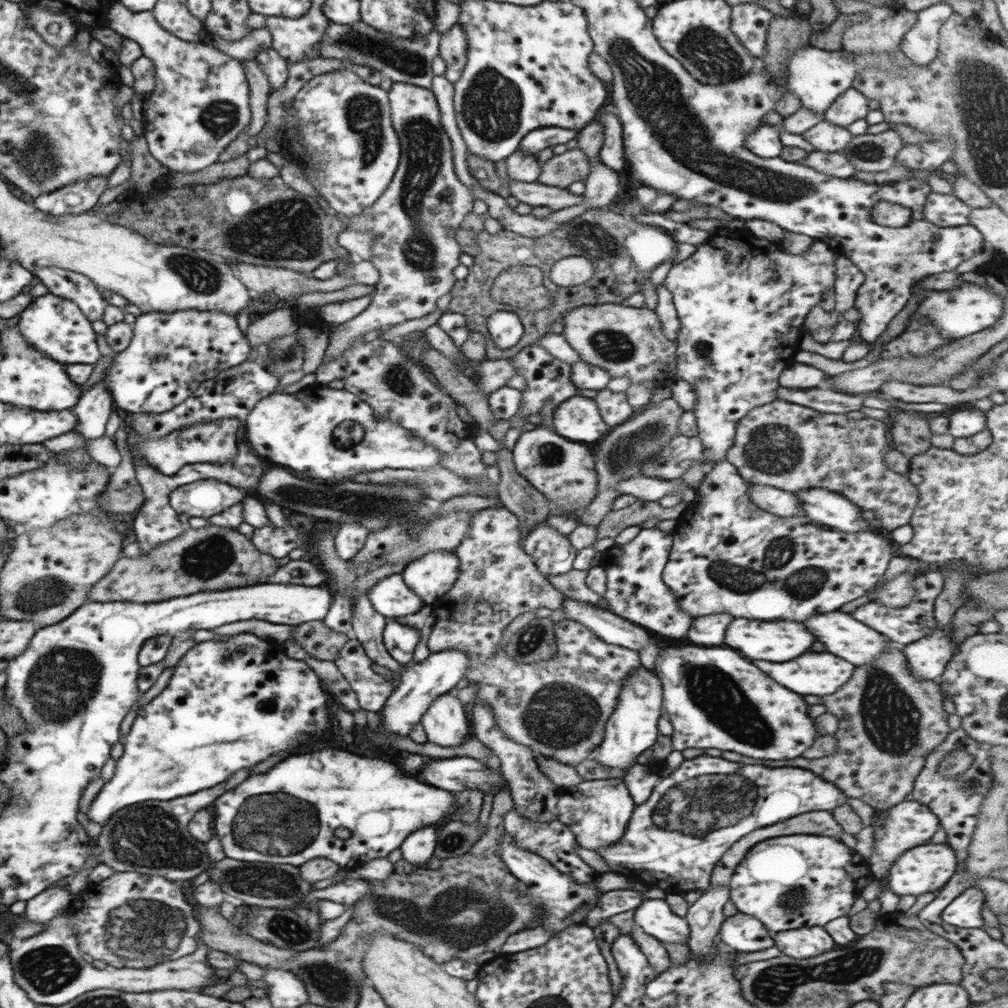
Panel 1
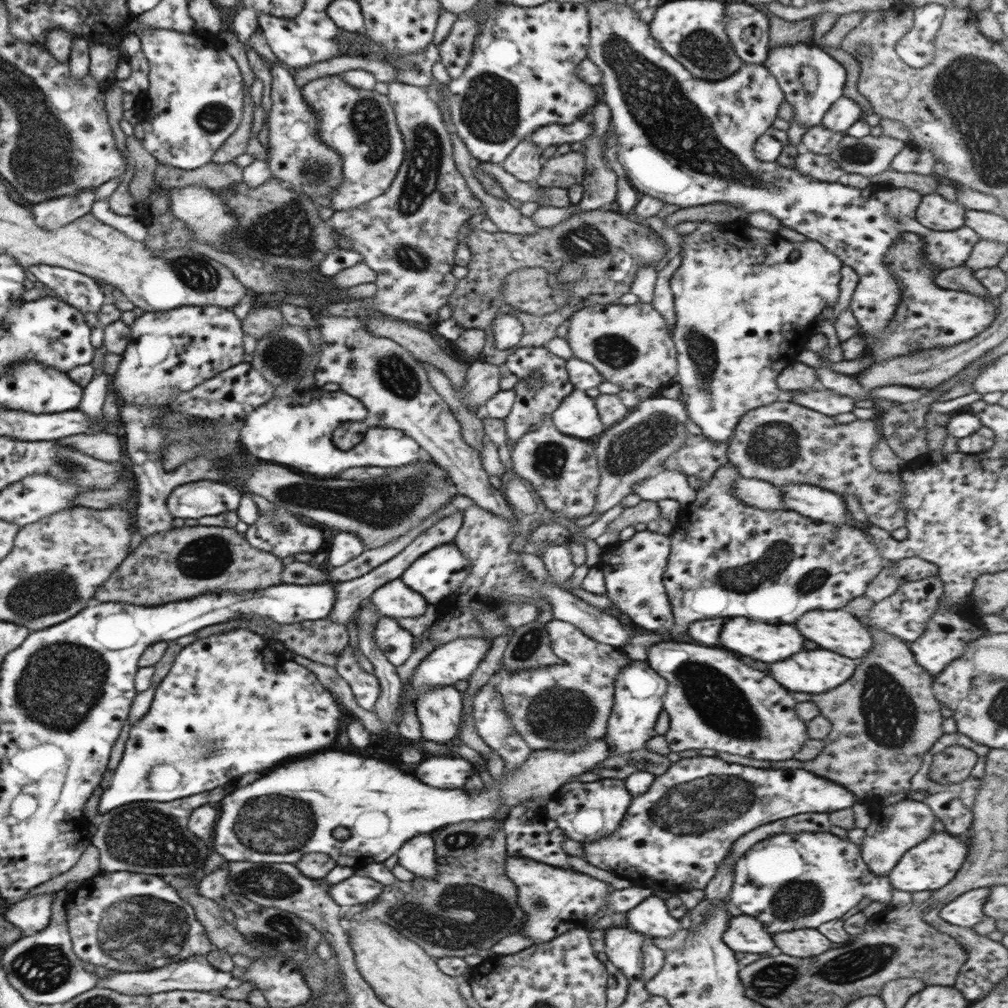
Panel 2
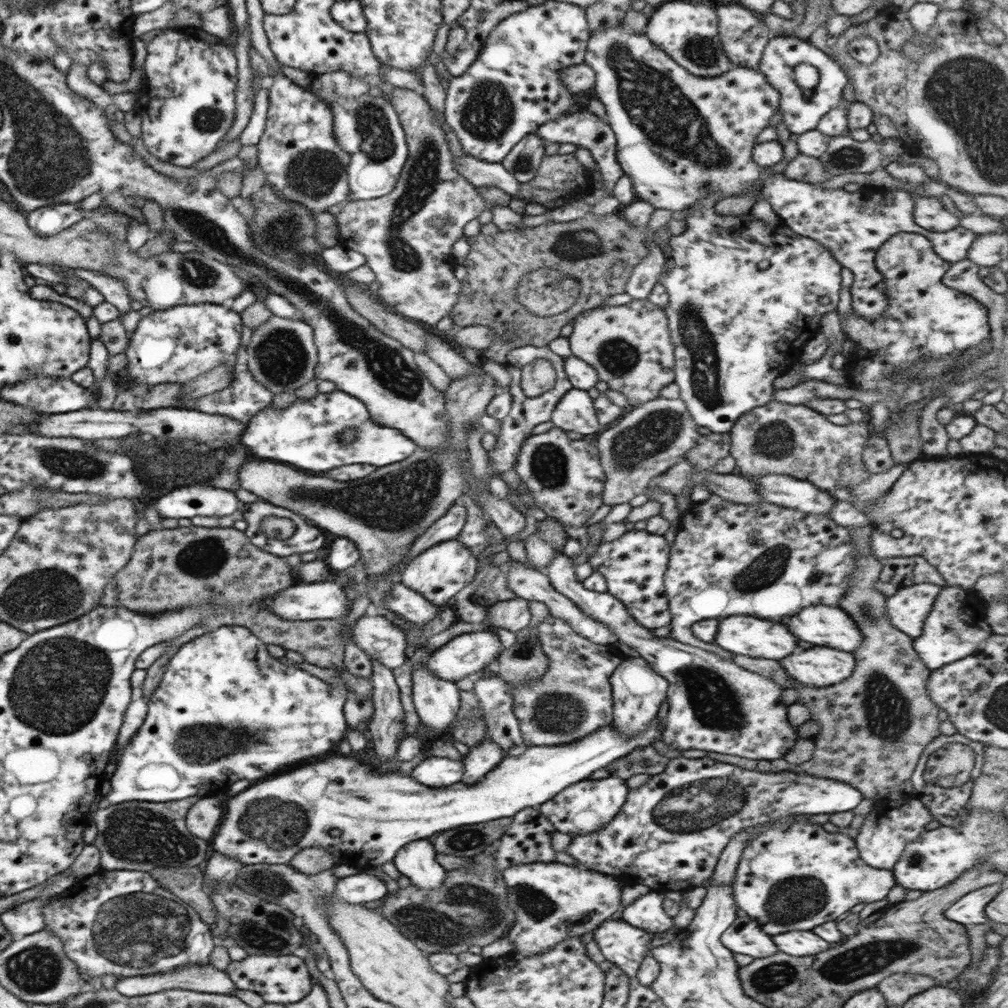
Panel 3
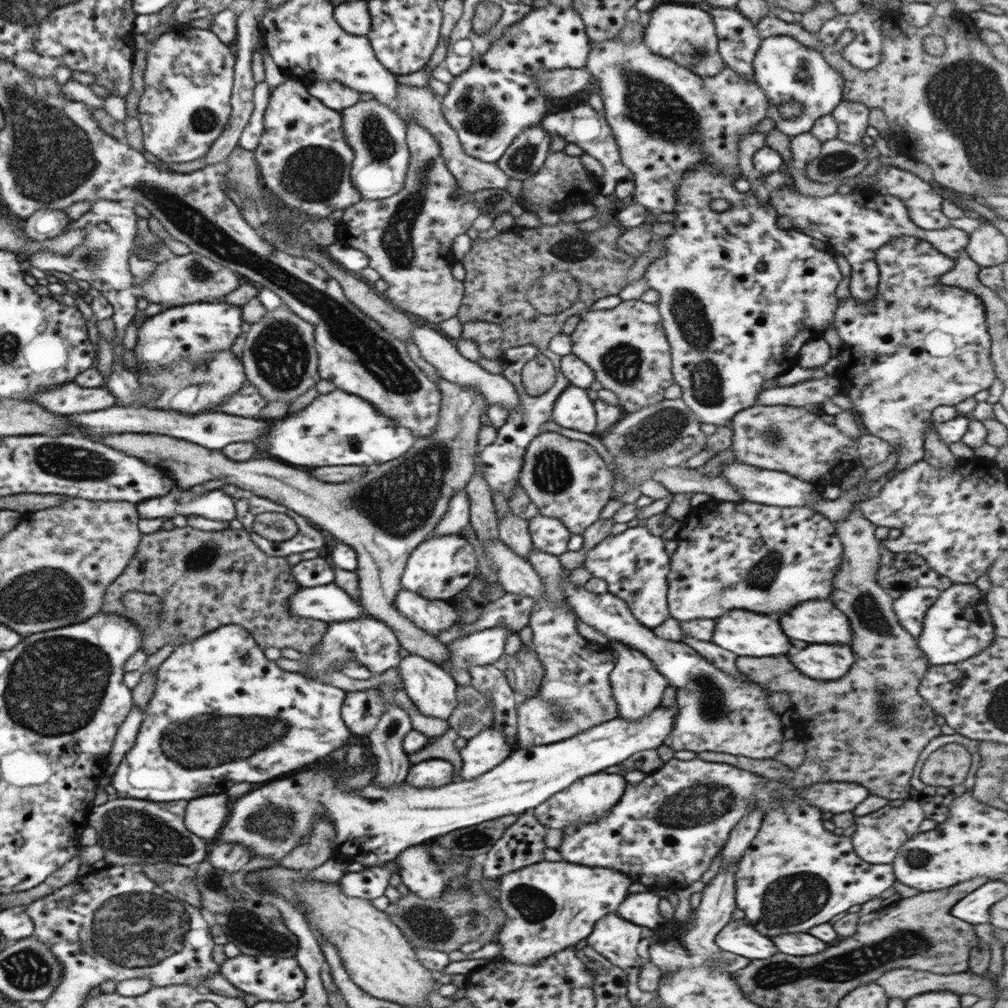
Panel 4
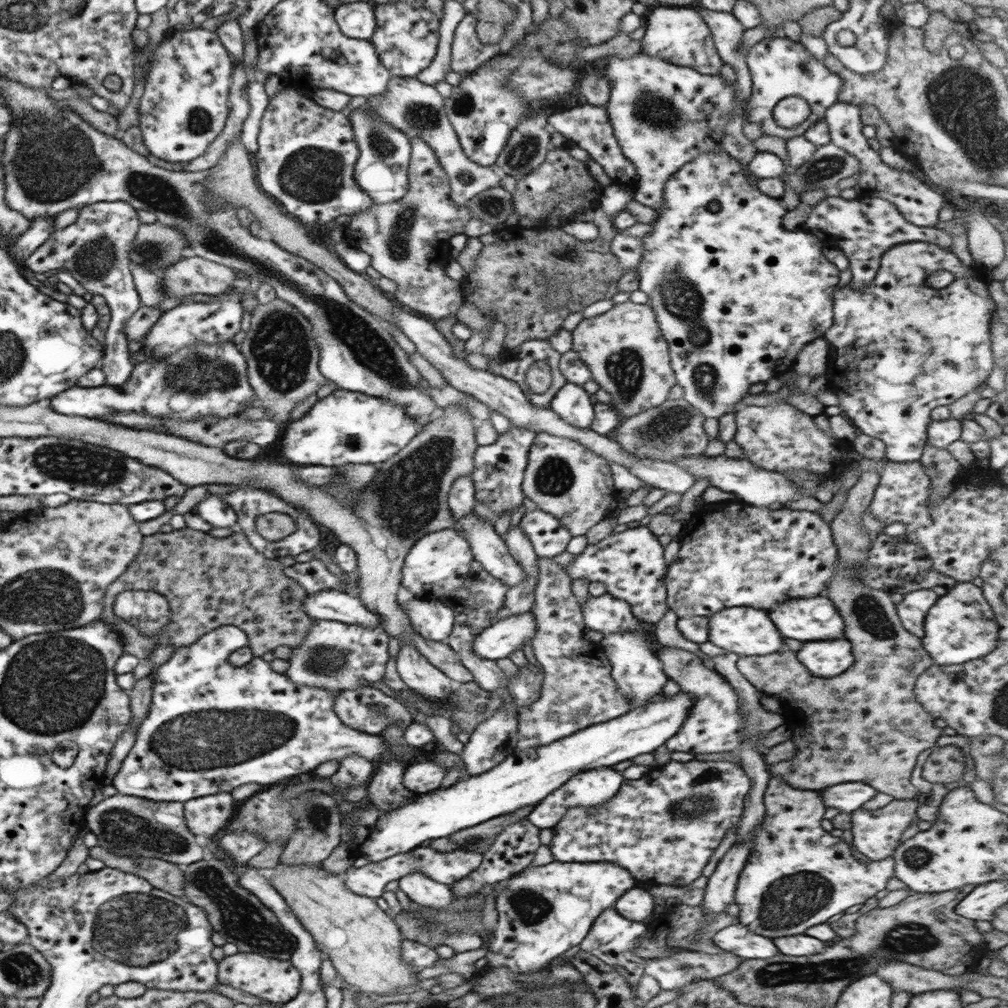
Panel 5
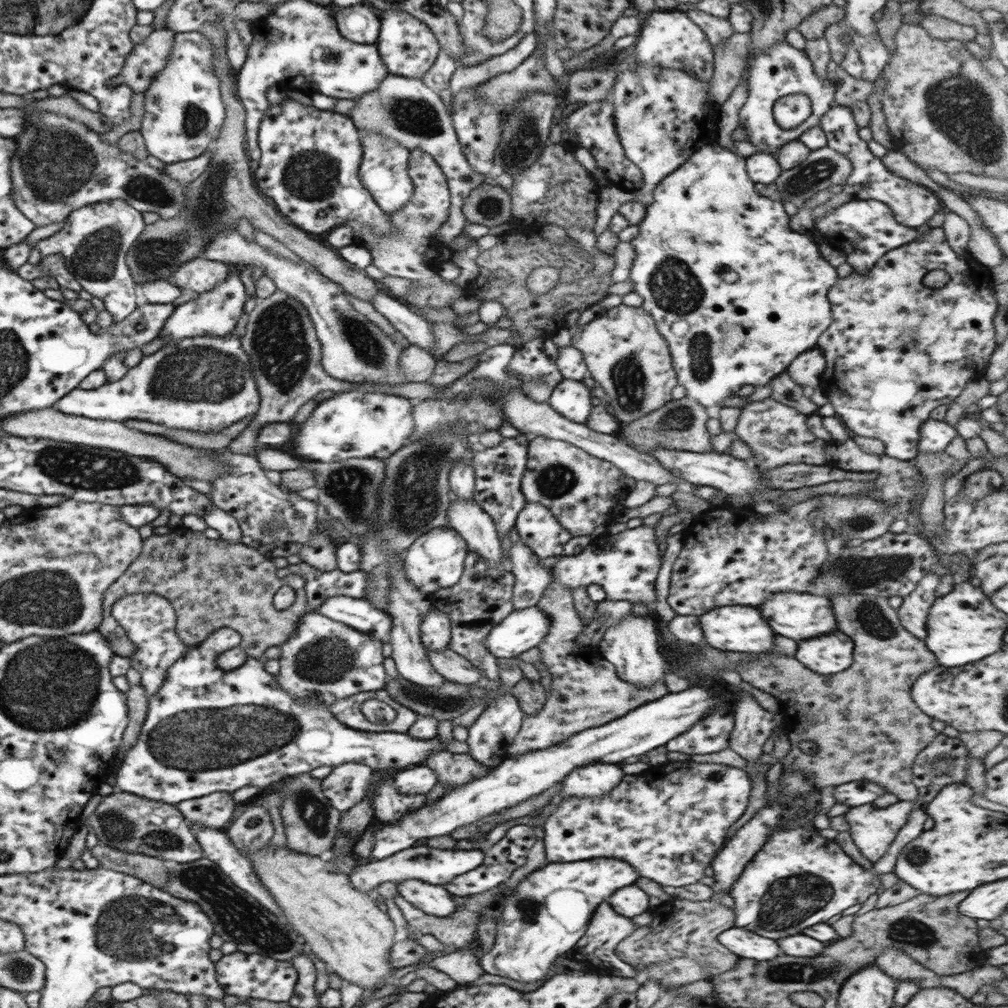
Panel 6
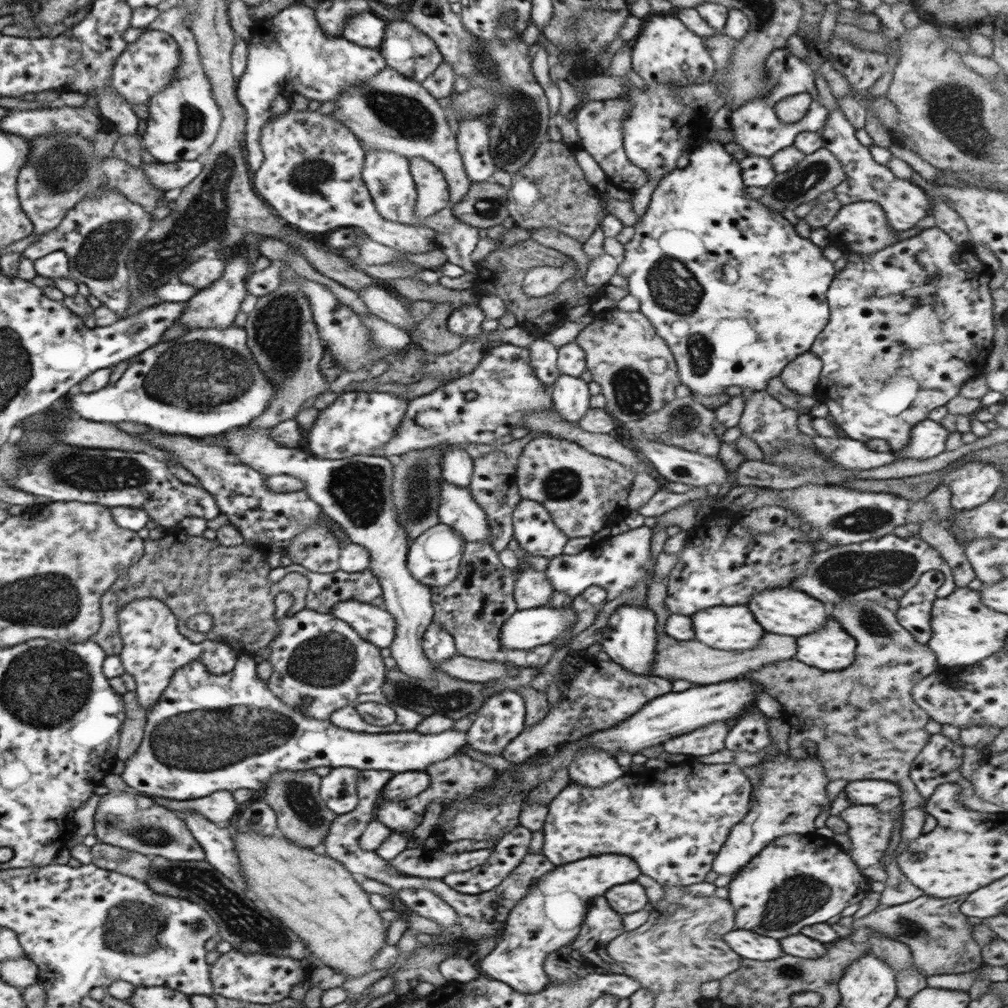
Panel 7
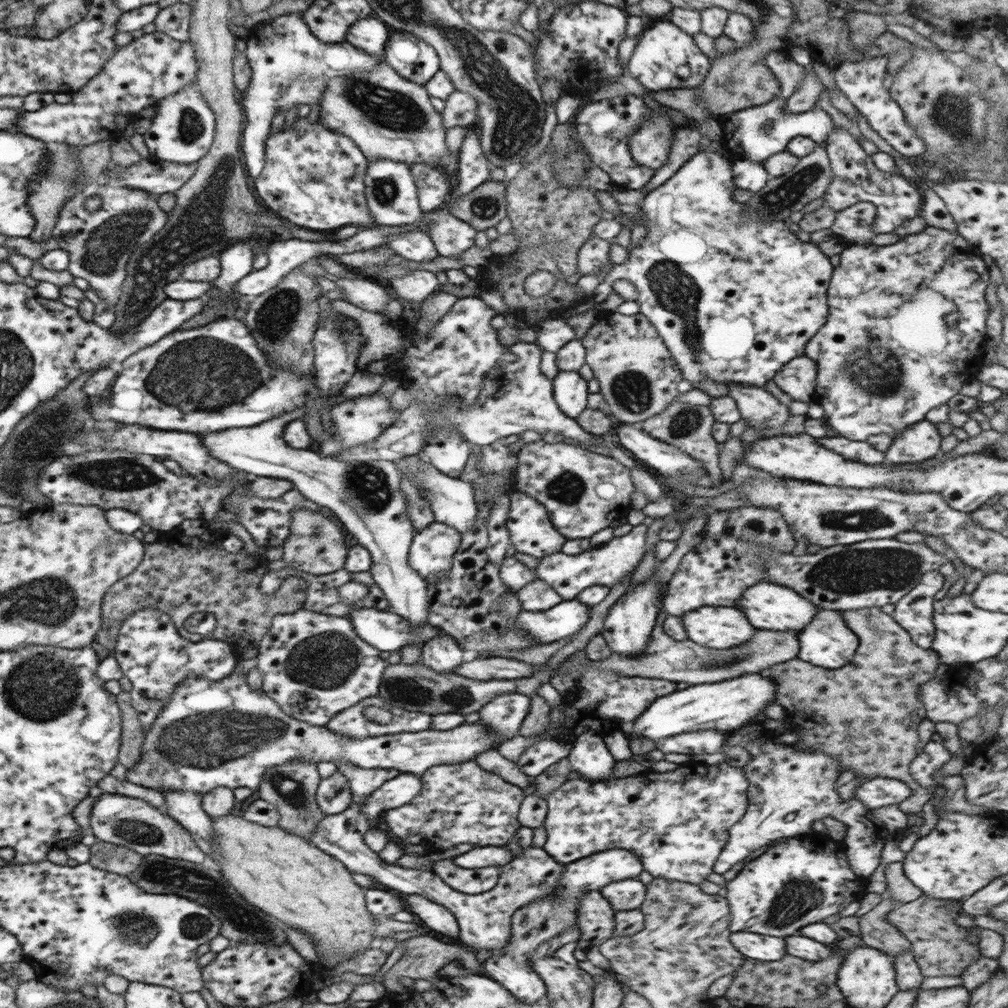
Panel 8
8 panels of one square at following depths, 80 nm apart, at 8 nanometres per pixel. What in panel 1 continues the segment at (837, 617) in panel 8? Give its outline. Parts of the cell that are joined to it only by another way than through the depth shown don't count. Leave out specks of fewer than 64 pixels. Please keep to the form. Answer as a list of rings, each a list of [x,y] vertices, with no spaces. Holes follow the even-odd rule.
[[[808,652],[808,654],[798,656],[798,660],[790,660],[790,662],[782,662],[782,664],[770,664],[764,660],[758,660],[754,664],[762,672],[766,672],[770,678],[774,678],[778,684],[782,684],[784,688],[790,688],[792,692],[802,694],[802,696],[812,694],[812,696],[819,697],[832,694],[840,689],[856,669],[850,662],[846,662],[838,656],[832,656],[830,652]]]

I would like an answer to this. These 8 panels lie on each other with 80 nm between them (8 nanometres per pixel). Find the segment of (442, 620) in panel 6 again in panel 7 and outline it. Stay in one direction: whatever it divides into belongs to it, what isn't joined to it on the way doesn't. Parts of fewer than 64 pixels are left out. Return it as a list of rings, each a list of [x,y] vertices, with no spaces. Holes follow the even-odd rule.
[[[431,622],[423,634],[423,651],[434,667],[458,653],[452,635],[437,622]]]

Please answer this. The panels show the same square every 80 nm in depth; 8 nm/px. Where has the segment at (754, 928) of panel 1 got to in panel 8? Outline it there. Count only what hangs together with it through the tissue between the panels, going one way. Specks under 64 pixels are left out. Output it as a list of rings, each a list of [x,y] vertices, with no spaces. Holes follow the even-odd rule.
[[[732,932],[730,942],[747,958],[766,962],[780,960],[786,954],[786,941],[777,936],[755,932]]]

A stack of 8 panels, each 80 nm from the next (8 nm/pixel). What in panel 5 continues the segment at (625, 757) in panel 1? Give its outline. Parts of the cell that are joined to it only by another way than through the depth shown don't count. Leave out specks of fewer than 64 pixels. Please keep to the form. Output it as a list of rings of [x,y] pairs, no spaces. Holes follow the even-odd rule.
[[[644,625],[643,631],[620,631],[605,635],[600,643],[604,656],[611,662],[612,678],[619,691],[629,700],[629,710],[645,707],[662,692],[667,676],[662,668],[661,660],[655,650],[652,650],[650,641],[654,640],[651,627]]]

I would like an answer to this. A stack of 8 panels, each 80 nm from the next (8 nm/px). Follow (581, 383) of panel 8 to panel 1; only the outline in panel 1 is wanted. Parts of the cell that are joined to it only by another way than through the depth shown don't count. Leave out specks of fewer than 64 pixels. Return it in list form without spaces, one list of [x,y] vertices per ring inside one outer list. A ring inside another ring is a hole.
[[[580,394],[555,407],[552,422],[559,436],[582,444],[603,440],[613,430],[604,423],[596,402]]]

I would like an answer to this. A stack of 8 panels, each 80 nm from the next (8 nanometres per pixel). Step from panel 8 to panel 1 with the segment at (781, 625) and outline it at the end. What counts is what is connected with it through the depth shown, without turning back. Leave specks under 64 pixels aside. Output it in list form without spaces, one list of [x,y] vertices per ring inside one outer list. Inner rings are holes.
[[[838,610],[828,612],[828,614],[814,614],[804,624],[806,624],[808,632],[814,634],[816,640],[822,642],[830,654],[836,654],[836,656],[852,662],[854,666],[866,666],[868,663],[874,662],[882,653],[885,653],[885,650],[890,648],[890,644],[893,644],[884,634],[856,620],[851,613],[838,612]]]

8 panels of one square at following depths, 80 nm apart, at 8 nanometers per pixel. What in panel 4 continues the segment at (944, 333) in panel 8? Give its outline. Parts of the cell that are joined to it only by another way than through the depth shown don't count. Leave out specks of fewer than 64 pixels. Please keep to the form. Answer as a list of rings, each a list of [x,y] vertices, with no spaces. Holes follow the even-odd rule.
[[[901,236],[900,238],[894,238],[889,241],[888,244],[881,246],[876,252],[876,262],[879,266],[879,283],[877,286],[877,297],[869,304],[861,303],[858,299],[855,299],[852,295],[845,299],[838,299],[838,308],[835,312],[835,319],[833,325],[836,332],[842,342],[842,349],[838,353],[837,357],[840,359],[840,366],[832,376],[838,378],[840,381],[840,390],[838,393],[844,395],[852,401],[852,411],[857,416],[859,425],[864,433],[876,436],[889,443],[892,448],[897,450],[897,463],[892,471],[884,472],[883,476],[878,477],[878,480],[874,481],[866,490],[869,492],[870,499],[876,498],[881,491],[883,484],[900,469],[906,469],[912,464],[917,463],[924,458],[924,437],[928,433],[928,423],[931,421],[931,414],[934,408],[938,406],[956,406],[964,400],[970,399],[976,395],[976,393],[982,390],[988,390],[992,384],[995,384],[997,378],[995,376],[995,368],[993,361],[991,360],[991,336],[987,327],[987,314],[985,304],[980,300],[974,291],[969,291],[957,286],[946,286],[939,282],[939,278],[945,273],[955,267],[955,261],[953,258],[942,254],[939,250],[933,247],[926,240],[916,238],[915,236]]]

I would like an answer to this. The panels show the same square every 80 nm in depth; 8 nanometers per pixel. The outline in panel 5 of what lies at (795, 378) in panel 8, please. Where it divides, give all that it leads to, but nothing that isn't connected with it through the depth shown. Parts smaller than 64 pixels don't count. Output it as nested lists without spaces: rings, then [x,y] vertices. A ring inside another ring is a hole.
[[[823,337],[813,340],[796,355],[792,370],[796,371],[798,375],[810,375],[815,379],[825,375],[830,349],[829,344]]]

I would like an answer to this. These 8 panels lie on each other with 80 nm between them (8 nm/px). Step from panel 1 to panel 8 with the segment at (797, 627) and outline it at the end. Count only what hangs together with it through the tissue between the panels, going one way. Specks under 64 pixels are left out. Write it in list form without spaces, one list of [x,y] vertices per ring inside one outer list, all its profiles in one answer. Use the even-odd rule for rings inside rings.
[[[703,606],[681,615],[688,640],[708,648],[732,648],[744,644],[754,628],[734,607]]]

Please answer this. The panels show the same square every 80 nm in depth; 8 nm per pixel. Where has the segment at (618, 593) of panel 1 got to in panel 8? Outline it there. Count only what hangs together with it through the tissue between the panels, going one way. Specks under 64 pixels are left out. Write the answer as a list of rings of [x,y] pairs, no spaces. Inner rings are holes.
[[[644,523],[633,526],[628,534],[612,537],[602,548],[590,549],[586,552],[570,556],[561,550],[554,554],[542,557],[535,571],[537,578],[541,578],[550,588],[553,588],[564,601],[576,599],[585,588],[601,584],[611,589],[620,578],[635,570],[642,560],[646,550],[646,531]]]

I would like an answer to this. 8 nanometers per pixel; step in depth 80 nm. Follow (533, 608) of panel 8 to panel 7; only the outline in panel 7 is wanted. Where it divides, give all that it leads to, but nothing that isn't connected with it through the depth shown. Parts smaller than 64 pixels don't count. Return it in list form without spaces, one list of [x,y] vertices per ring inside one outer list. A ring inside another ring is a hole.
[[[519,549],[516,553],[521,562],[518,573],[515,574],[517,581],[513,592],[517,610],[548,606],[557,594],[551,580],[545,575],[545,571],[536,571],[523,561],[522,557],[527,554],[525,550]]]

